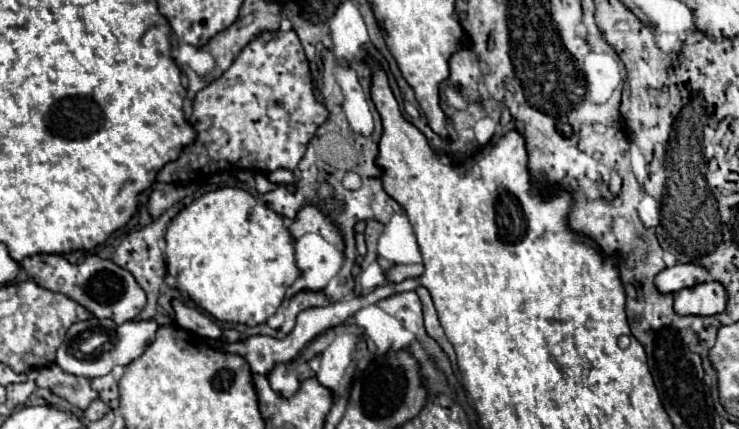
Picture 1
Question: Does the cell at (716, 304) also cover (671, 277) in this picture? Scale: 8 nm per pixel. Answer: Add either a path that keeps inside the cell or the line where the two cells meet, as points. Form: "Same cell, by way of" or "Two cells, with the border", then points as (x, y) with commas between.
Two cells, with the border (674, 295), (684, 288), (703, 284), (711, 279)

